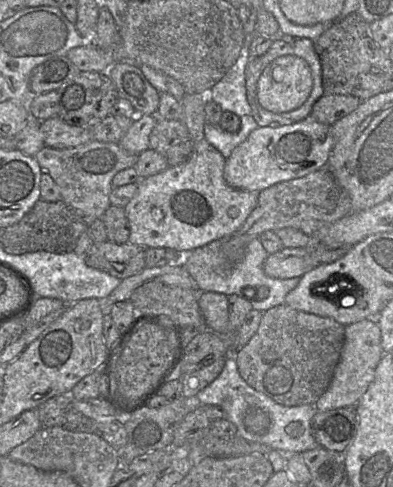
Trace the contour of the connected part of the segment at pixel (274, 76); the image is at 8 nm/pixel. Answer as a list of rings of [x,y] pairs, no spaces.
[[[285,55],[263,70],[257,84],[257,98],[267,111],[282,114],[301,107],[313,88],[308,63],[301,57]]]

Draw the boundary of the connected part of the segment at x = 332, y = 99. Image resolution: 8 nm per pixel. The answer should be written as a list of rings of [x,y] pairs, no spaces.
[[[324,94],[312,108],[310,119],[332,125],[355,111],[362,101],[351,95]]]

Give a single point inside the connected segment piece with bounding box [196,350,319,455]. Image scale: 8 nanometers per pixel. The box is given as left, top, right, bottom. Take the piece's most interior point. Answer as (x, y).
(258, 418)

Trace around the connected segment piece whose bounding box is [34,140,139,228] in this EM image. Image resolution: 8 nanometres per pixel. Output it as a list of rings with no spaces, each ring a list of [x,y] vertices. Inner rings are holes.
[[[91,140],[86,144],[67,149],[54,149],[45,146],[34,157],[42,171],[48,173],[58,186],[61,201],[81,215],[88,228],[91,222],[101,219],[105,211],[111,206],[109,196],[114,188],[112,186],[113,177],[119,171],[135,167],[138,155],[127,152],[119,143]]]

